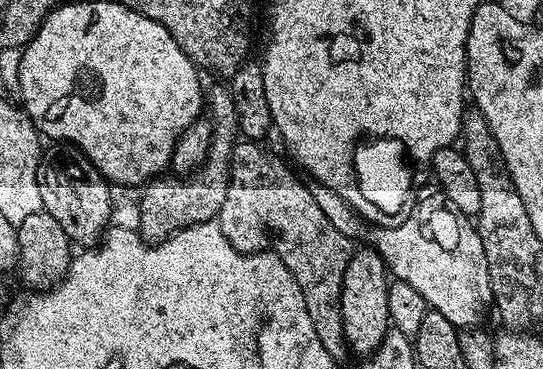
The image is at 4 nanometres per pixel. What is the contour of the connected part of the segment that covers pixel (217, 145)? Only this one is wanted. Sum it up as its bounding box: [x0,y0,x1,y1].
[138,84,238,243]

